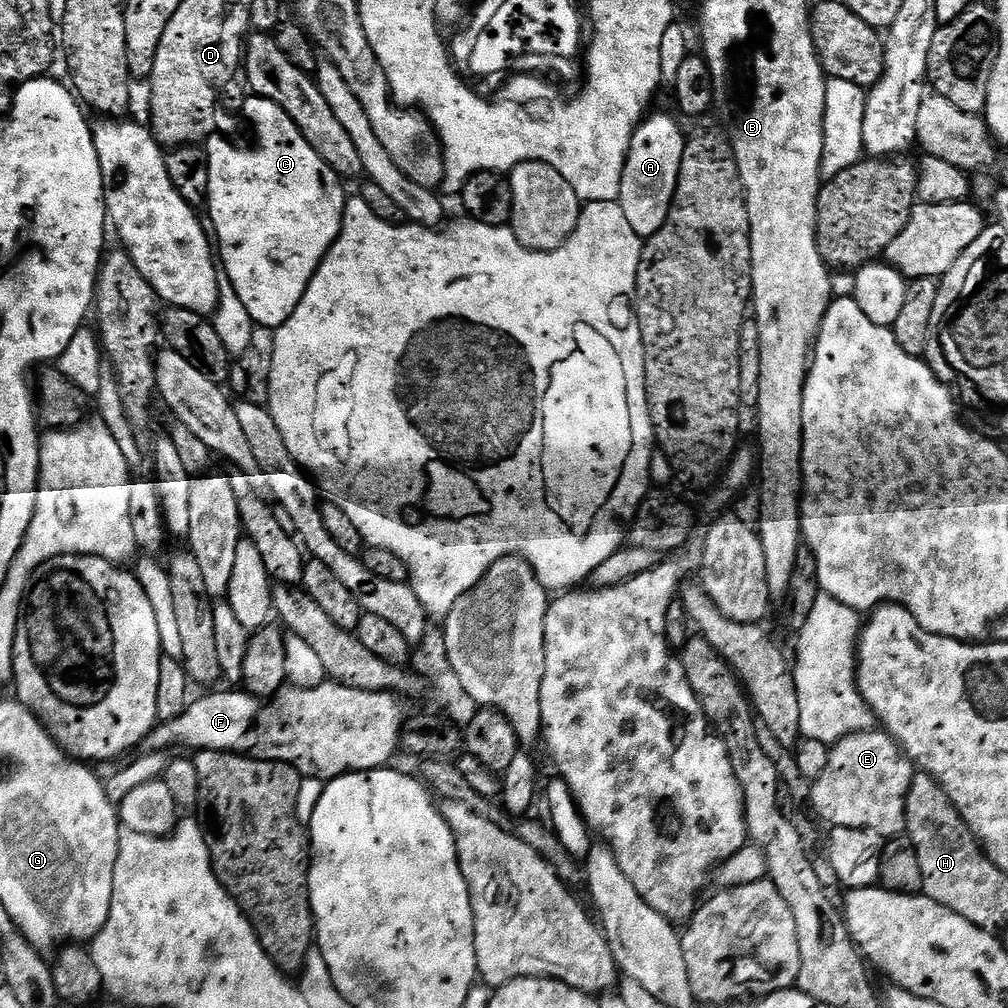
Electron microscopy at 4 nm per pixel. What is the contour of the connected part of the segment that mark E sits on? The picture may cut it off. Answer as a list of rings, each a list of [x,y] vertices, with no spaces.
[[[873,726],[843,736],[828,750],[826,770],[810,784],[810,805],[828,823],[837,828],[867,828],[873,834],[881,832],[884,838],[896,838],[904,832],[904,802],[908,783],[912,780],[914,768],[900,751],[900,745],[893,736]]]

